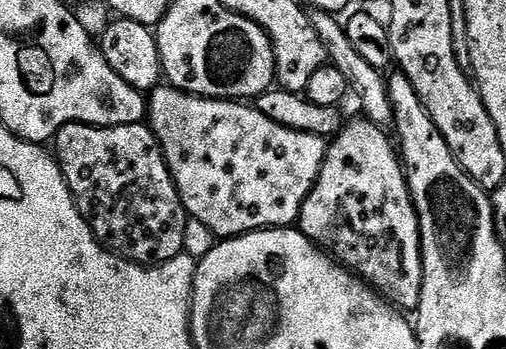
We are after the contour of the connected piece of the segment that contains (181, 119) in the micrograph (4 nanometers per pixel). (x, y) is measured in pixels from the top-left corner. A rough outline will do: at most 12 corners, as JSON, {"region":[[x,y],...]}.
{"region":[[150,91],[181,204],[216,239],[291,228],[327,155],[254,105]]}

